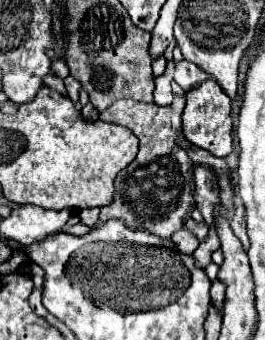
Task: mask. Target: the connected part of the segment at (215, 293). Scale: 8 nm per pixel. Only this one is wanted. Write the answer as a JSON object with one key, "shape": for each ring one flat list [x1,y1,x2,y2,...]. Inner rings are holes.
{"shape":[[214,280,214,282,212,282,212,290,210,290,210,298,212,298,212,306,214,306,220,314,222,314,222,306,224,306,224,292,226,292,224,282]]}

